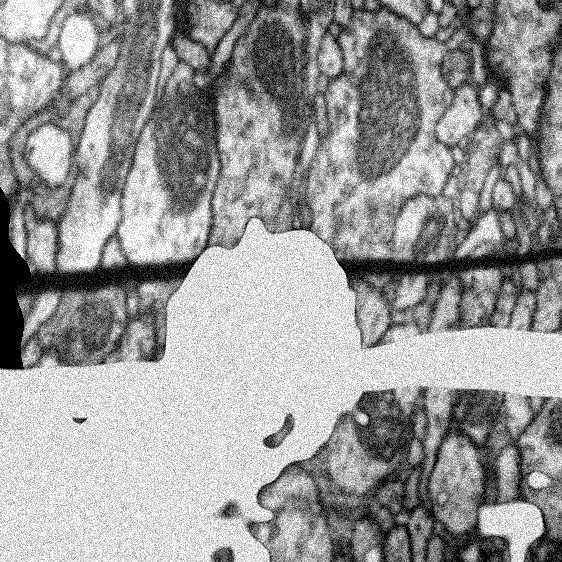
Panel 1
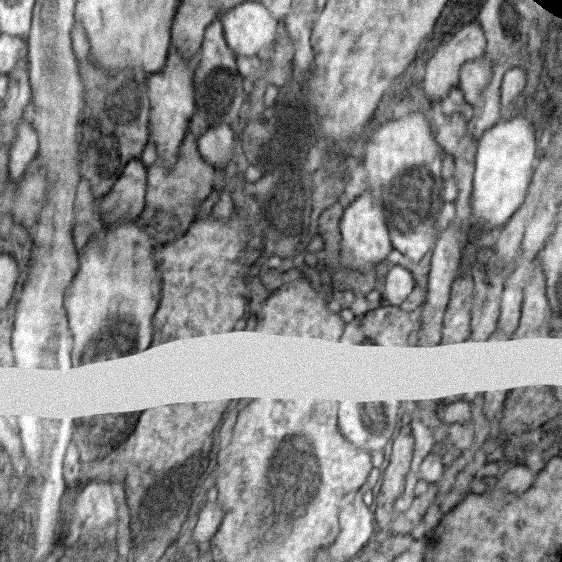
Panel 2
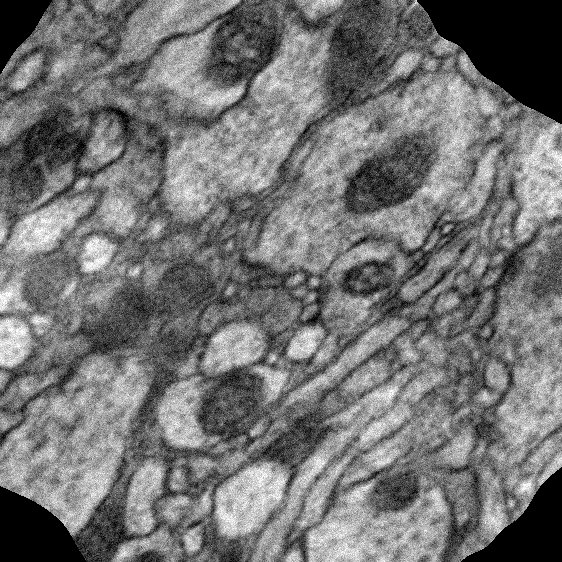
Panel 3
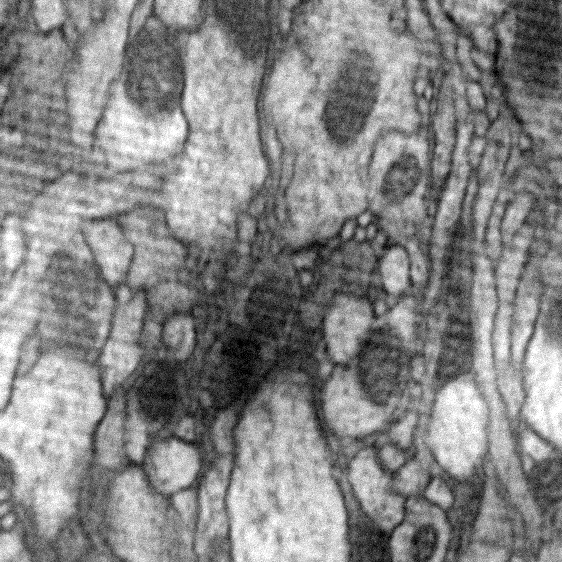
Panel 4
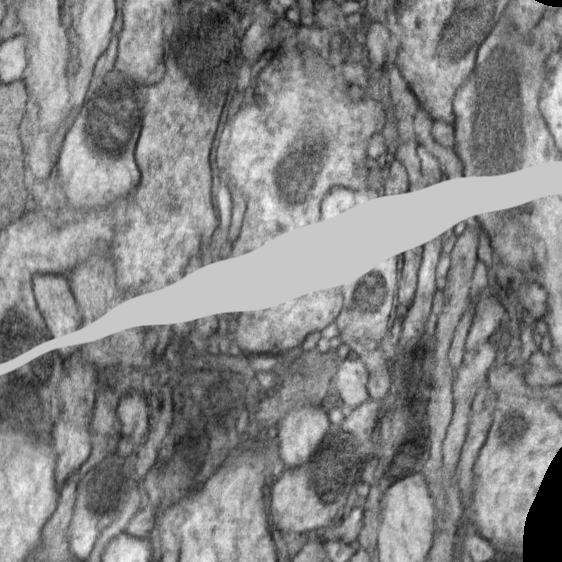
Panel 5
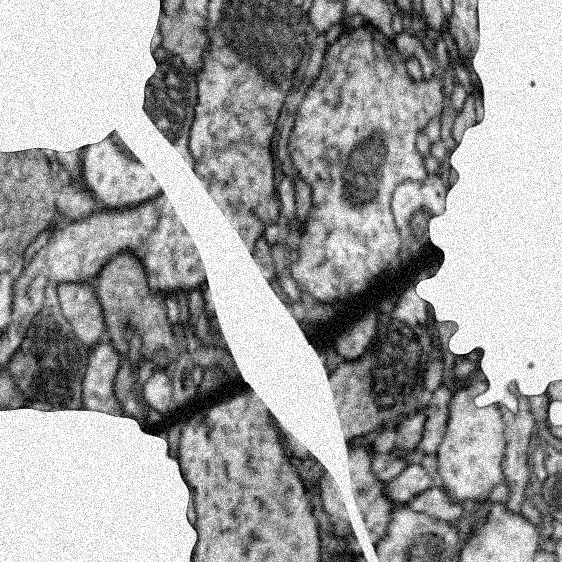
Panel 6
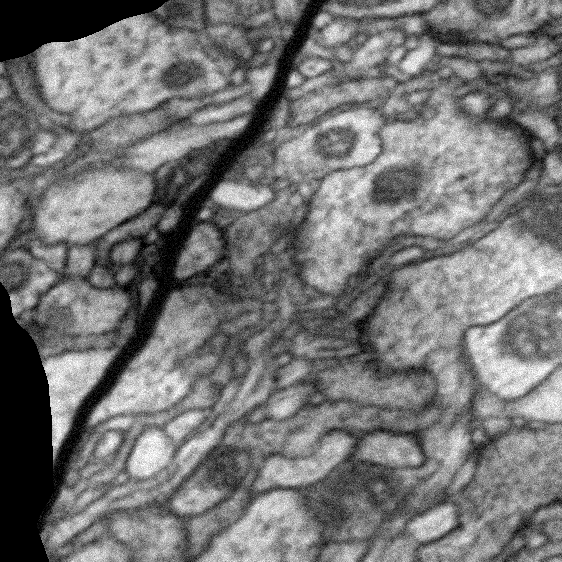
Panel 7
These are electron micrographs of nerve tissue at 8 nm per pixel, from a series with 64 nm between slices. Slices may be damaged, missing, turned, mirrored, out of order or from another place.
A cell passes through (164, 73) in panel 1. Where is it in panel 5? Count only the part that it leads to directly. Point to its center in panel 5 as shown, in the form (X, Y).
(107, 62)

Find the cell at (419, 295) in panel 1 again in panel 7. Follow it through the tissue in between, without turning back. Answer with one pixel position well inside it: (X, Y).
(229, 196)

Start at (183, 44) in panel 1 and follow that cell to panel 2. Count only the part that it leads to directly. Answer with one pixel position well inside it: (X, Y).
(163, 459)

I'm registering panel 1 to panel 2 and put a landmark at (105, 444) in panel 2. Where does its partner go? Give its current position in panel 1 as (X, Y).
(197, 87)

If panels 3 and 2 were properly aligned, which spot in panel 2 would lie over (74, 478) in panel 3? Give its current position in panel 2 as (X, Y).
(402, 12)

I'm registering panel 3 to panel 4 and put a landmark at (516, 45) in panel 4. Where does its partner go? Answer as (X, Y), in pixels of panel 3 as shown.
(543, 251)

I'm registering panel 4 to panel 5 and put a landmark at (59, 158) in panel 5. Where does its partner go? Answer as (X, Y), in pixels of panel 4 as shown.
(105, 110)

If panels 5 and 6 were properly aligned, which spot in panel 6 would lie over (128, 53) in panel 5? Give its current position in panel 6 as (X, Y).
(171, 39)

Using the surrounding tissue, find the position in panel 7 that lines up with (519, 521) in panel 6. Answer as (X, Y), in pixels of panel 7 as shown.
(2, 199)

